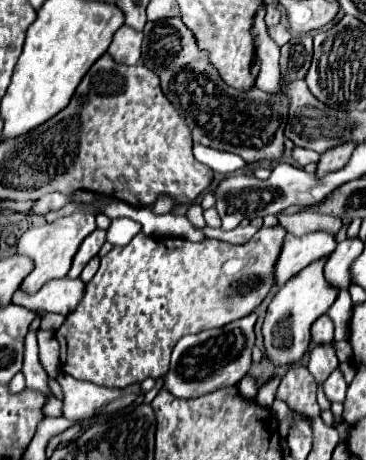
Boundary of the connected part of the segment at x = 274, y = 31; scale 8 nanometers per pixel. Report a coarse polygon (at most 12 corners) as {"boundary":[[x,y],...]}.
{"boundary":[[283,25],[269,27],[271,39],[285,45],[291,39],[291,33]]}

